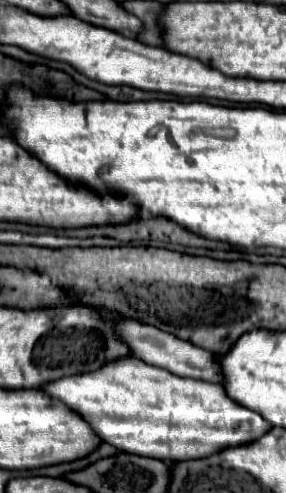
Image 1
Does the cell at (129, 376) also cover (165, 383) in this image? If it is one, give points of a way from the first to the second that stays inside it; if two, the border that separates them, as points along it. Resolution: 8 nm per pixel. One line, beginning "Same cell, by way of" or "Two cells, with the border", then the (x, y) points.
Same cell, by way of (137, 385), (164, 384)

